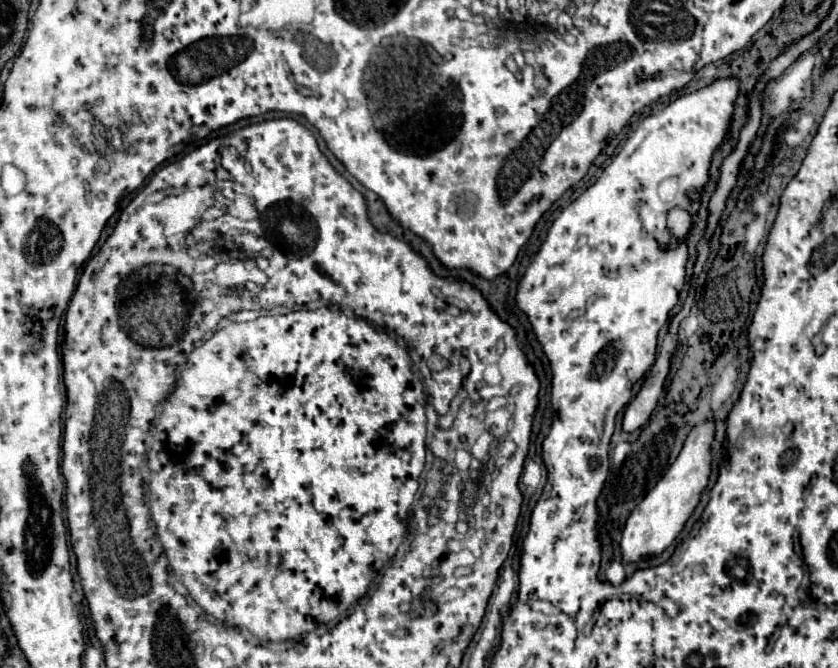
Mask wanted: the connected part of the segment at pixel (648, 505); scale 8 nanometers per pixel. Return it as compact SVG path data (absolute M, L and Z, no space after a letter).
M707 419L699 425L695 425L685 445L671 465L671 469L661 477L661 481L645 495L645 499L633 509L629 515L623 537L621 537L621 551L627 561L639 561L647 555L659 555L663 553L681 533L685 521L695 511L701 493L705 491L709 479L711 479L711 443L715 439L715 421Z

